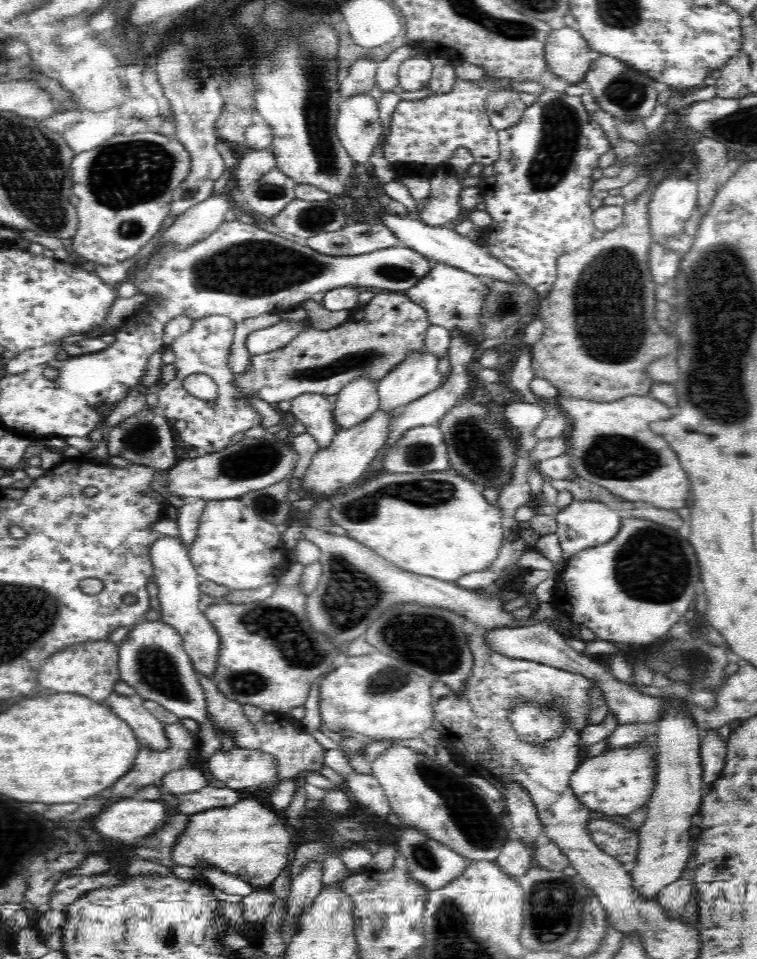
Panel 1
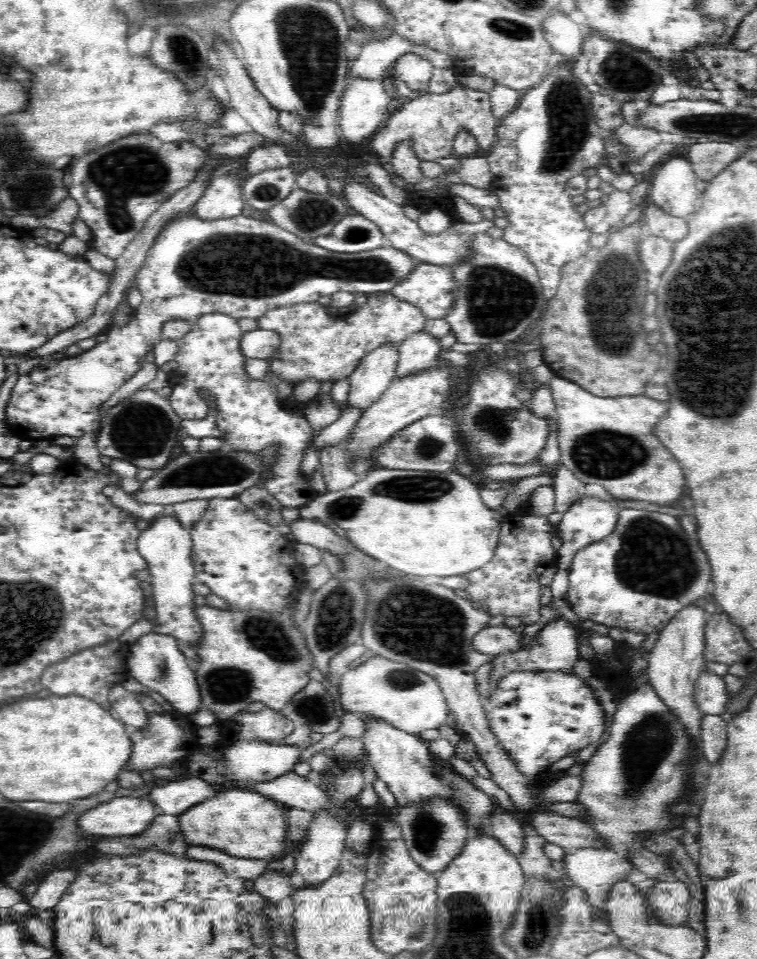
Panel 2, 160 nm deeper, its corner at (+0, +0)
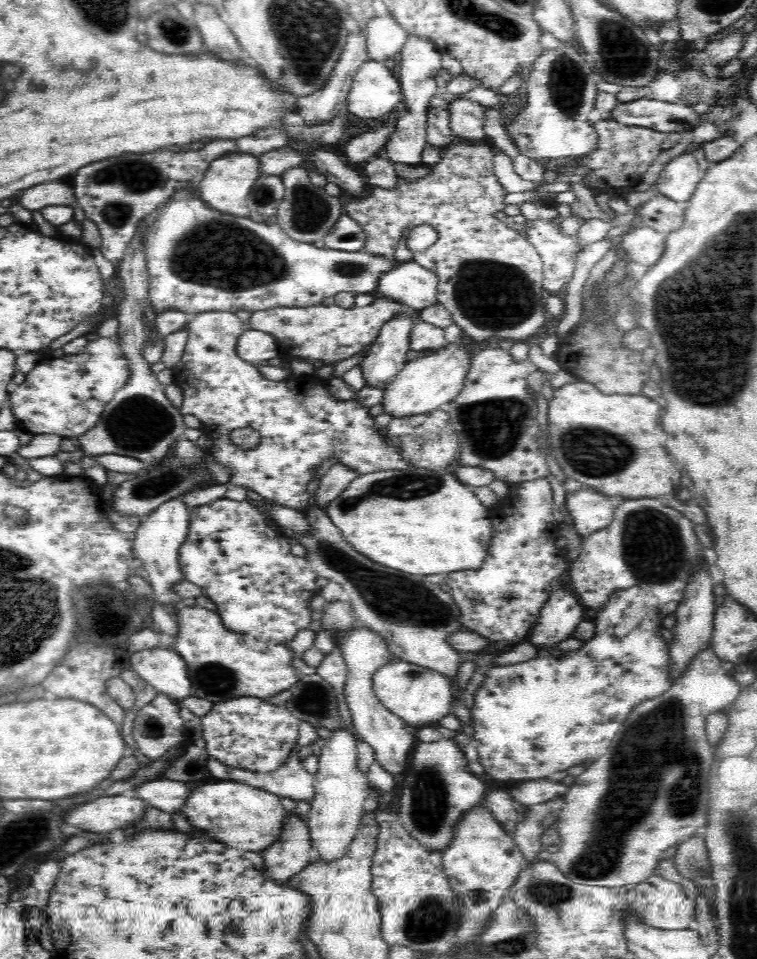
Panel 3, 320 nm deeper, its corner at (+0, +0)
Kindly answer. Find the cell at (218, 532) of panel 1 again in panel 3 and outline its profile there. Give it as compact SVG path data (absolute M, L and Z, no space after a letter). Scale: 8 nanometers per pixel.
M224 497L189 509L191 516L187 539L179 548L180 570L188 582L200 586L202 595L214 602L214 611L220 615L224 627L242 634L253 645L266 646L266 643L276 641L284 647L300 631L309 630L313 621L310 600L320 592L316 583L318 575L308 560L292 554L292 539L276 531L266 516L248 500L236 501Z

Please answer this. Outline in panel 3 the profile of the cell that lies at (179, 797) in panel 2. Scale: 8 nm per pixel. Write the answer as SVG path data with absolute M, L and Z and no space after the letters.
M150 779L134 788L136 796L146 800L149 806L156 807L164 812L180 812L184 806L190 788L182 782L168 779Z

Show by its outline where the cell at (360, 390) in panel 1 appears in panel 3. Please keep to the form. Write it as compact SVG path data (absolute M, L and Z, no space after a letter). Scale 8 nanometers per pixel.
M400 313L383 324L376 340L358 364L366 385L386 388L404 368L414 323L412 317Z

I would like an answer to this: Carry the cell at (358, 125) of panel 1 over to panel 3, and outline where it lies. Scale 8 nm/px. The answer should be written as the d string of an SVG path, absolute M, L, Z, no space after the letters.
M369 58L354 75L345 106L350 114L360 120L385 120L394 116L403 106L403 94L396 70Z

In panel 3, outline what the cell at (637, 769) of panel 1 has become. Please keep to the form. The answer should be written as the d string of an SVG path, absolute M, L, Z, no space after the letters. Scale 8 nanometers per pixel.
M549 779L532 780L524 782L520 788L514 788L511 795L513 799L524 807L531 807L556 797L564 797L569 787L560 782L550 782Z

